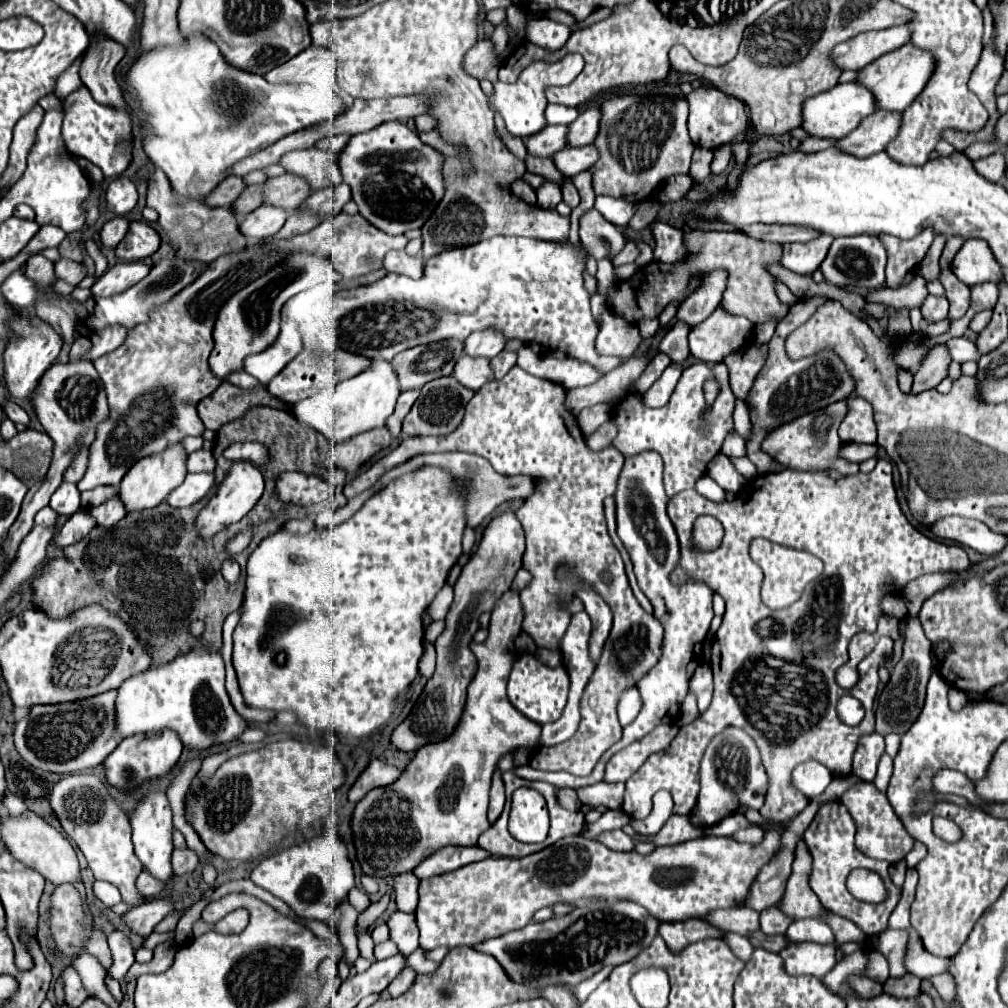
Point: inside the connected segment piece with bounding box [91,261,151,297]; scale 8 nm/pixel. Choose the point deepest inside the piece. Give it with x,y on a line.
124,275

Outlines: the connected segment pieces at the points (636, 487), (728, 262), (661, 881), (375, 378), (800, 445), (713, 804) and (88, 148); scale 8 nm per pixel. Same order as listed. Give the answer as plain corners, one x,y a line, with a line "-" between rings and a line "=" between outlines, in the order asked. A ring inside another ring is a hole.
643,451
639,455
627,455
623,469
617,479
617,491
615,491
615,507
617,507
617,535
623,541
635,569
637,583
641,591
647,595
655,609
655,617
661,621
665,627
665,639
663,639
663,657
659,663
637,683
637,689
643,697
643,709
637,715
637,719
623,729
623,737
609,747
591,775
587,777
575,777
571,773
559,771
559,773
545,773
545,771
535,771
527,773
527,777
535,777
541,781
547,781
555,787
569,787
569,789
579,789
587,785
595,785
603,779
603,771
611,755
615,755
619,749
627,747
633,741
639,741
645,737
649,731
653,731
667,713
679,713
679,707
687,695
689,689
689,679
695,671
695,667
701,661
701,647
703,639
709,631
711,619
713,619
713,607
711,607
711,597
713,591
707,585
701,583
687,583
683,587
671,585
669,573
679,561
679,541
673,529
673,523
667,517
667,501
669,497
665,495
663,489
663,459
655,451
=
685,229
683,243
687,253
677,263
667,265
651,261
649,265
637,269
637,273
631,279
625,279
625,297
623,293
615,293
611,311
625,317
627,323
631,325
637,325
641,319
657,319
669,303
687,299
689,281
693,277
697,277
701,285
711,271
725,269
727,287
721,305
727,313
745,315
753,325
759,325
761,321
765,323
771,317
783,319
787,315
789,305
783,305
775,295
777,277
767,271
767,265
781,261
781,245
755,241
751,237
743,237
737,231
701,231
701,229
=
767,831
761,845
743,845
733,837
699,837
671,847
657,847
649,855
615,853
599,841
573,835
521,859
491,857
423,879
415,911
421,931
419,943
425,951
439,945
473,947
489,937
521,929
541,907
593,897
631,899
659,921
683,921
713,909
737,907
743,905
755,873
777,849
777,831
=
373,361
371,369
337,383
335,387
323,389
313,397
307,397
293,405
293,415
307,427
323,433
329,443
339,445
359,433
369,429
379,429
385,425
387,417
393,413
399,397
399,381
389,361
=
837,401
837,403
817,411
817,415
815,413
803,415
787,425
781,425
775,431
771,431
769,437
765,437
761,449
767,455
771,455
781,467
791,469
791,471
831,471
833,469
841,475
853,475
855,471
859,471
857,465
839,457
843,443
837,435
837,429
839,429
839,423
843,421
845,413
847,413
845,401
-
815,447
817,447
817,453
815,453
=
727,727
721,733
717,733
709,741
703,753
703,759
699,765
699,783
701,783
701,789
699,789
697,803
693,811
689,813
689,819
695,827
715,825
721,819
733,815
737,807
741,805
761,809
765,803
769,779
761,763
761,753
755,741
751,739
751,735
737,727
=
79,87
77,91
73,91
67,96
63,103
65,116
63,119
61,135
65,146
73,155
85,157
91,163
95,163
97,167
101,167
103,175
107,179
121,175
129,163
131,163
131,151
133,151
133,143
131,143
131,117
129,113
125,113
123,109
111,109
109,105
101,105
97,103
87,87

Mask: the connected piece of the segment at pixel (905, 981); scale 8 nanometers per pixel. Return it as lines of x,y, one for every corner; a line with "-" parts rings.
905,973
905,975
899,977
899,979
889,977
889,979
883,983
883,991
885,991
885,993
891,993
891,995
895,995
895,997
913,997
915,993
919,993
919,983
921,983
919,977
915,977
913,973

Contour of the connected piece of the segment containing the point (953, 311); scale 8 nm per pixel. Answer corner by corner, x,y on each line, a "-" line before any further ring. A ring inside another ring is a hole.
949,267
941,269
941,275
939,275
939,281
941,285
945,287
945,297
949,299
949,319
959,319
963,317
963,313
967,311
969,307
969,287
965,283
961,283

